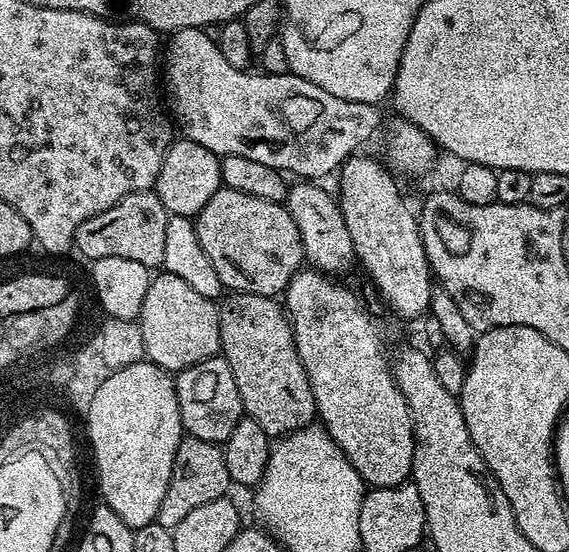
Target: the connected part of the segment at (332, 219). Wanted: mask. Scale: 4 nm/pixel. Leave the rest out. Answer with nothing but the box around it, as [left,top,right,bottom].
[284,181,356,277]

